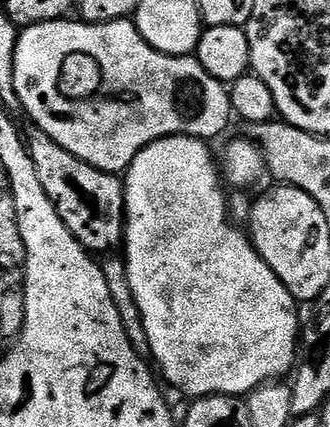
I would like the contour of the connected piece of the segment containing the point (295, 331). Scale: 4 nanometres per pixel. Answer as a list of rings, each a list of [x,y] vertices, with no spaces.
[[[170,135],[153,141],[148,147],[141,149],[141,153],[137,153],[137,157],[127,166],[123,179],[127,227],[123,230],[121,255],[127,260],[129,289],[133,289],[133,301],[137,301],[137,309],[141,309],[145,337],[149,337],[150,358],[153,363],[155,359],[154,366],[158,374],[164,380],[167,378],[177,390],[191,395],[190,397],[204,395],[246,397],[263,384],[274,383],[292,374],[297,363],[297,344],[301,339],[301,322],[299,323],[297,309],[299,307],[294,297],[290,295],[290,290],[278,279],[277,273],[260,257],[248,232],[232,223],[227,207],[228,192],[223,191],[225,180],[221,174],[221,167],[217,162],[216,152],[214,155],[207,147],[210,146],[204,140],[194,139],[191,135]]]

